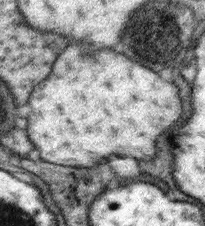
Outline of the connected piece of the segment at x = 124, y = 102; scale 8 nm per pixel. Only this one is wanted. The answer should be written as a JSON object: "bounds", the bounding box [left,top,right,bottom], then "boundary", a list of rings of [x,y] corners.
{"bounds":[29,42,185,167],"boundary":[[[73,42],[58,58],[54,68],[51,78],[43,82],[39,90],[35,90],[31,98],[33,112],[29,116],[29,134],[33,142],[41,148],[41,157],[47,162],[72,167],[97,166],[97,158],[109,158],[113,154],[149,160],[155,158],[159,152],[159,138],[183,120],[185,106],[181,98],[181,88],[173,82],[167,82],[159,71],[131,60],[127,54],[105,48],[94,50],[92,44],[89,46],[86,42]]]}

